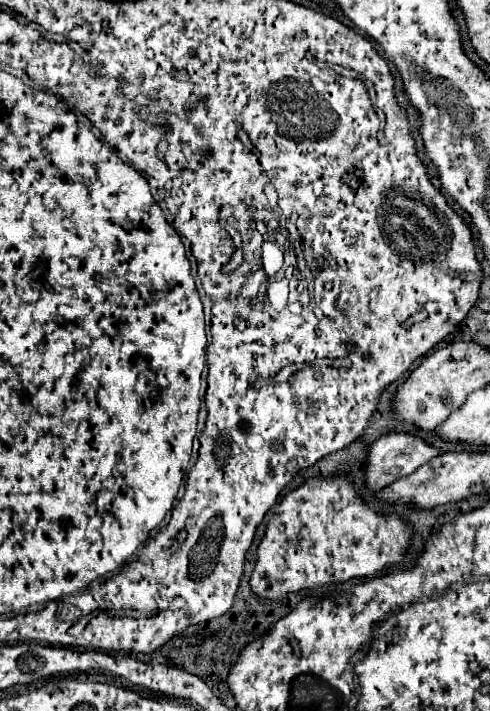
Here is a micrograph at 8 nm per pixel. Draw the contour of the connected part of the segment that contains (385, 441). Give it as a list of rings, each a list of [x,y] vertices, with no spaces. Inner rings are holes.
[[[388,434],[388,436],[382,436],[380,440],[376,440],[370,446],[370,452],[368,452],[368,458],[366,458],[366,472],[364,472],[366,488],[372,490],[372,492],[382,490],[388,484],[396,482],[398,478],[412,474],[416,468],[420,468],[422,464],[426,464],[428,460],[432,460],[438,454],[440,454],[438,448],[428,446],[424,440],[420,440],[420,438],[412,436],[412,434]]]

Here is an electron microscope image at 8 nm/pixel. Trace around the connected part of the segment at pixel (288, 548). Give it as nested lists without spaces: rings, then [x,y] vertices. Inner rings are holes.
[[[348,476],[338,478],[310,478],[294,492],[288,492],[266,526],[266,534],[258,546],[258,562],[250,578],[252,590],[262,598],[282,600],[288,592],[312,590],[316,586],[346,582],[350,578],[376,576],[388,564],[398,564],[408,550],[412,532],[394,516],[380,516],[370,510],[356,494]]]

